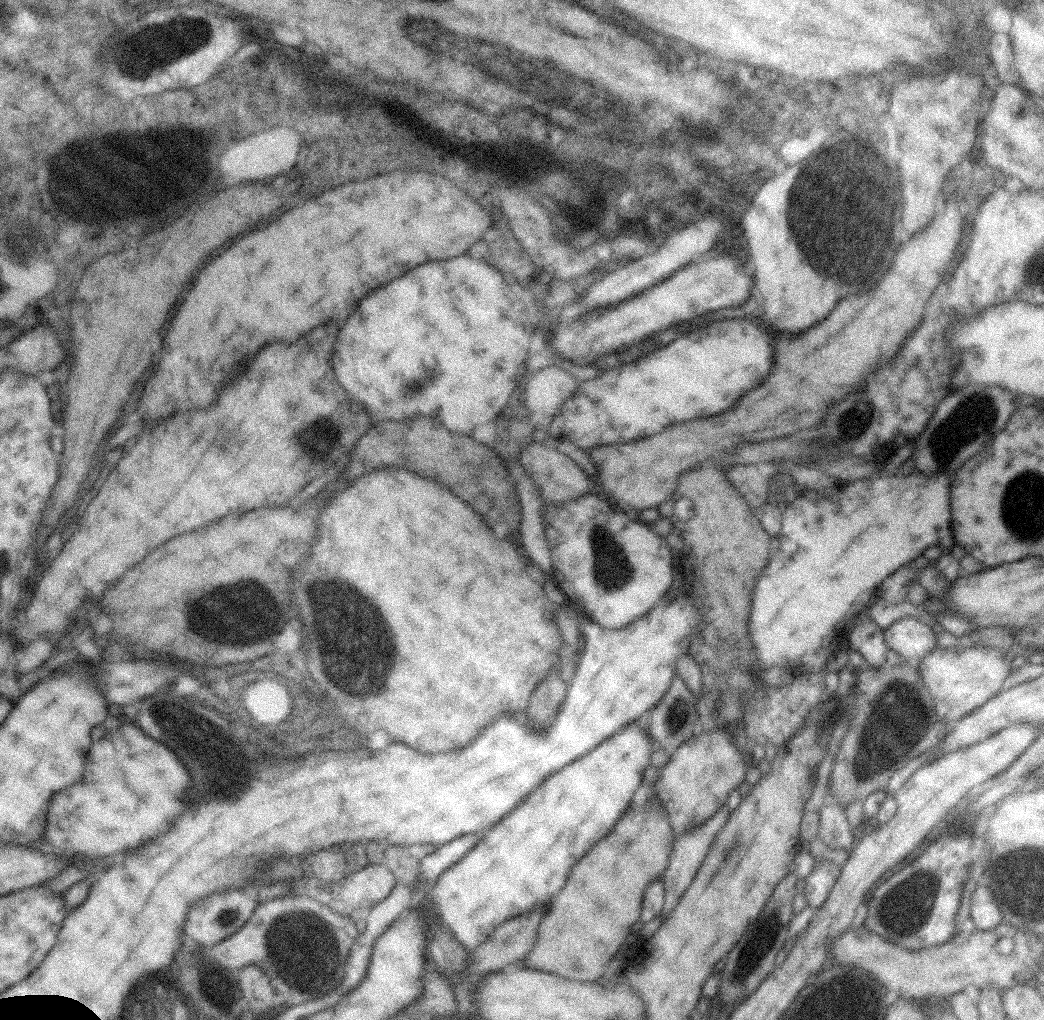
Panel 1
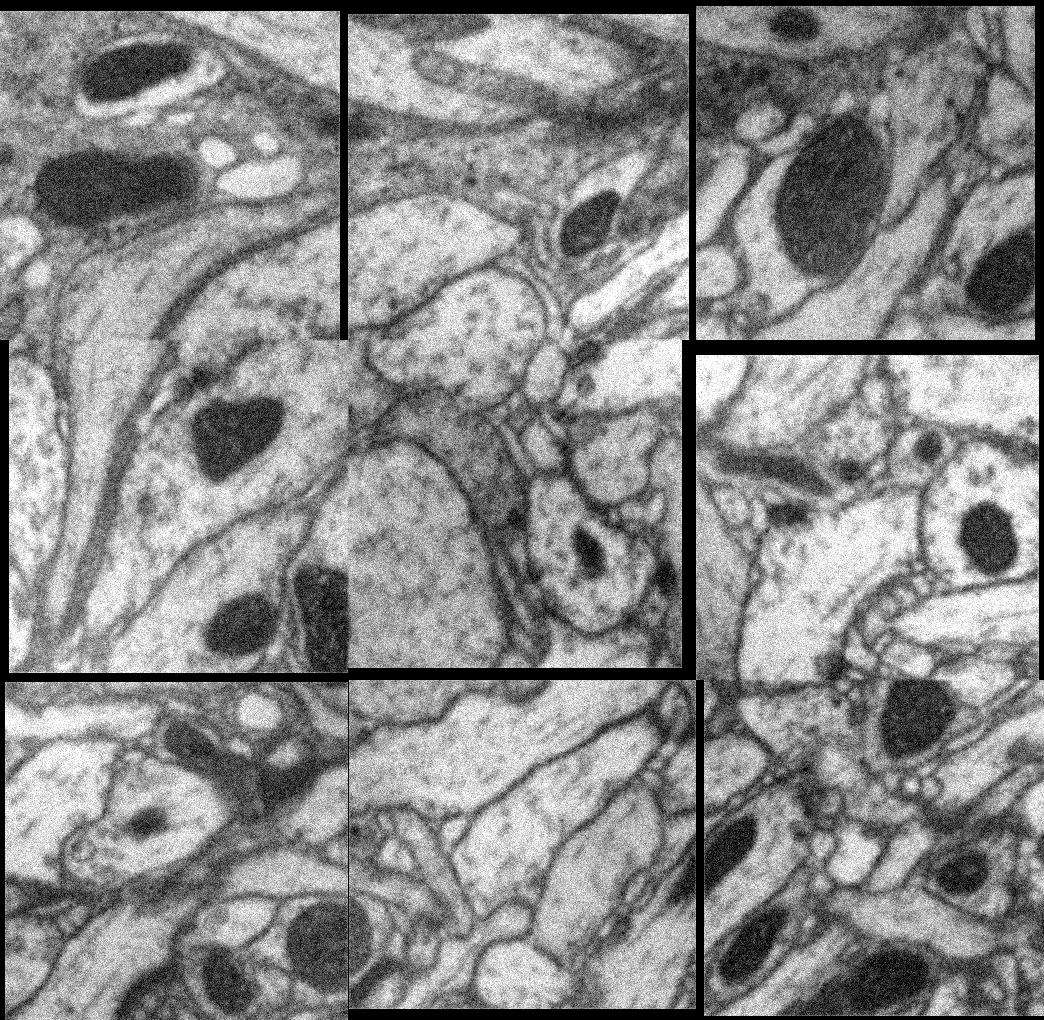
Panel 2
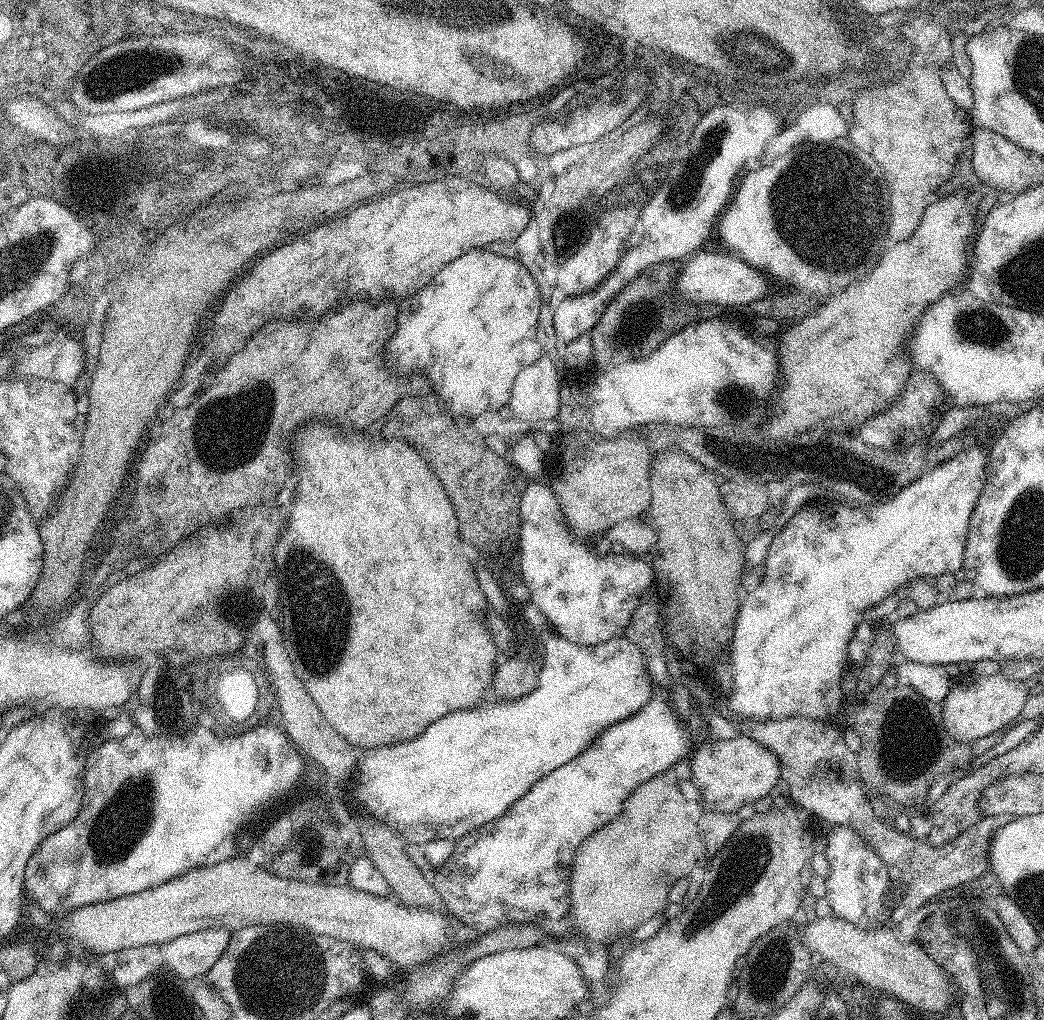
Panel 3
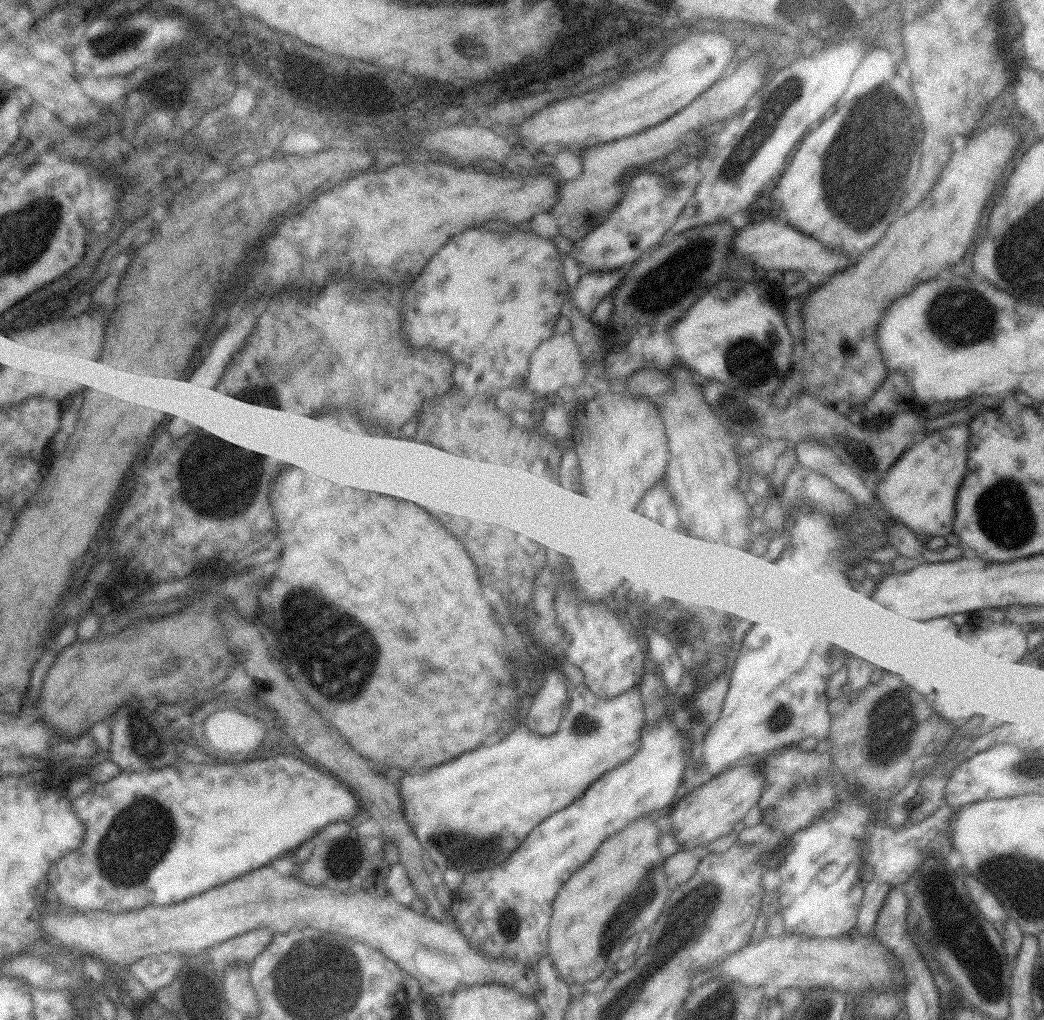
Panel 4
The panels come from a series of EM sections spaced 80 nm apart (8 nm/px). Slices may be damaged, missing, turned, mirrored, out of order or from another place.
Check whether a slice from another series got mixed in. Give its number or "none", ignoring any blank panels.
none

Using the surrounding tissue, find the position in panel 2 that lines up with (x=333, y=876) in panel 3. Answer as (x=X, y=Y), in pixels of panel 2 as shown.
(x=368, y=846)

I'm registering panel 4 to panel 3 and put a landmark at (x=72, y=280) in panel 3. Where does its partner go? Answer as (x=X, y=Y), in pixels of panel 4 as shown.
(x=73, y=254)

